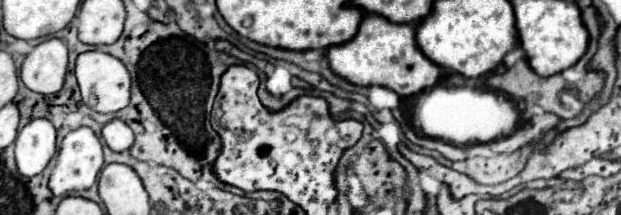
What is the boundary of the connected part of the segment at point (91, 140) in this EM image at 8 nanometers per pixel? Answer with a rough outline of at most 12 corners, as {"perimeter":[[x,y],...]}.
{"perimeter":[[89,127],[63,139],[53,195],[89,189],[103,149]]}

